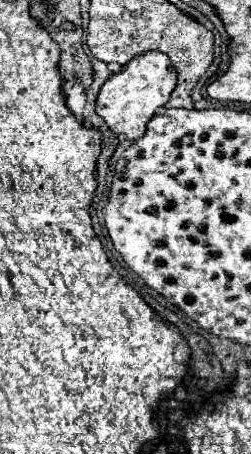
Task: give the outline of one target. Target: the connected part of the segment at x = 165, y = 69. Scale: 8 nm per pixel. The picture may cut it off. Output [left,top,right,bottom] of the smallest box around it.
[95,51,177,141]

